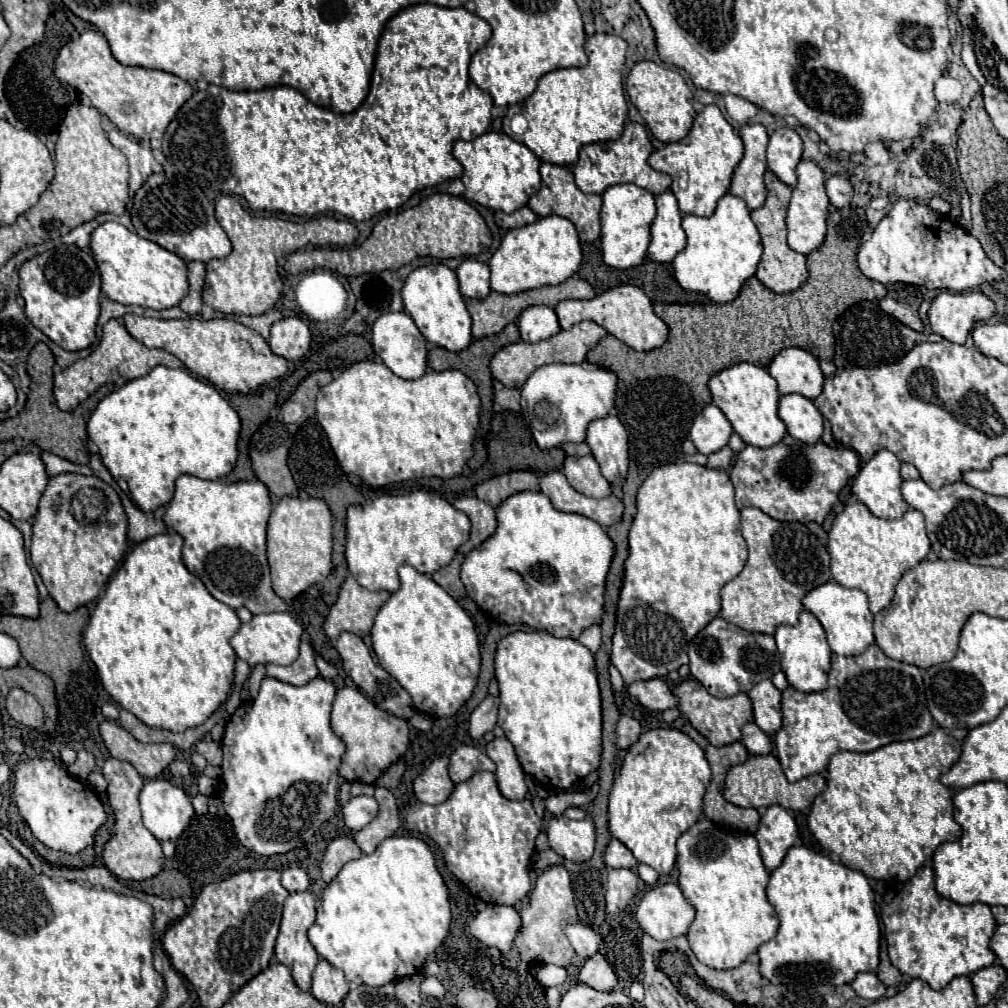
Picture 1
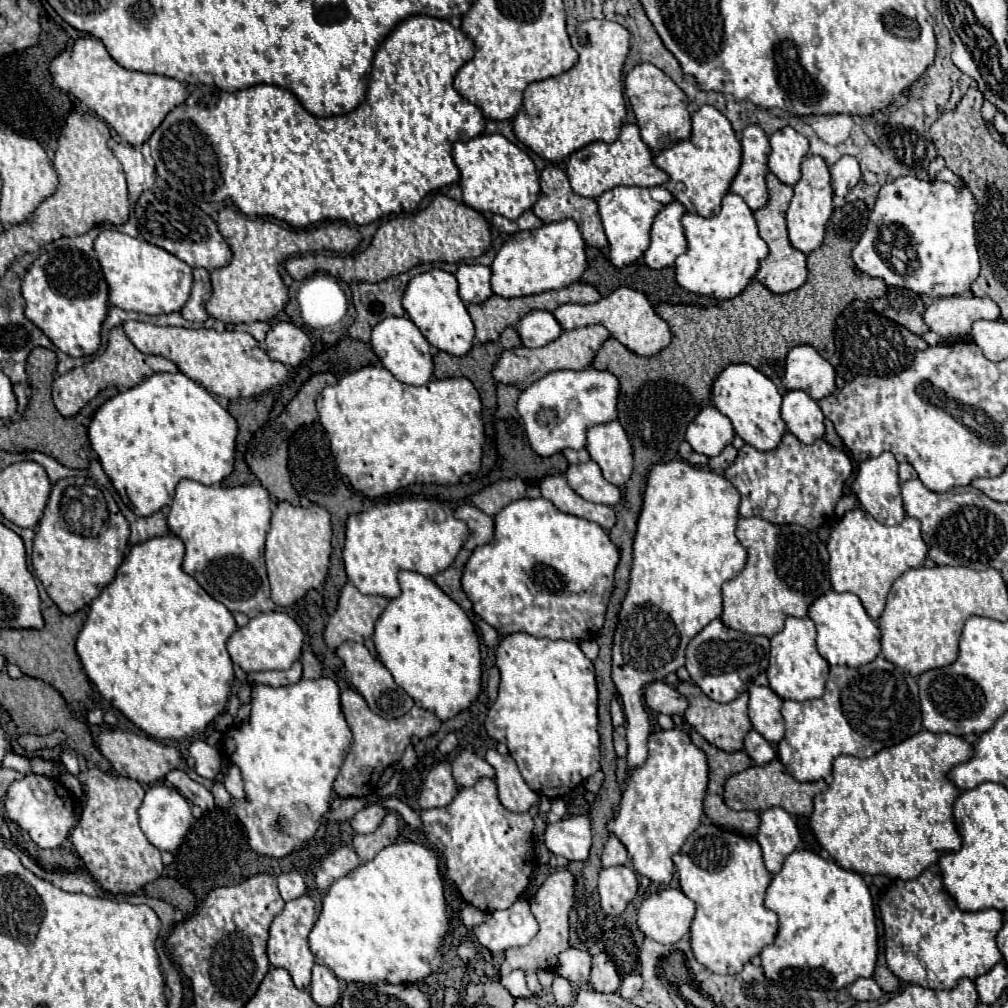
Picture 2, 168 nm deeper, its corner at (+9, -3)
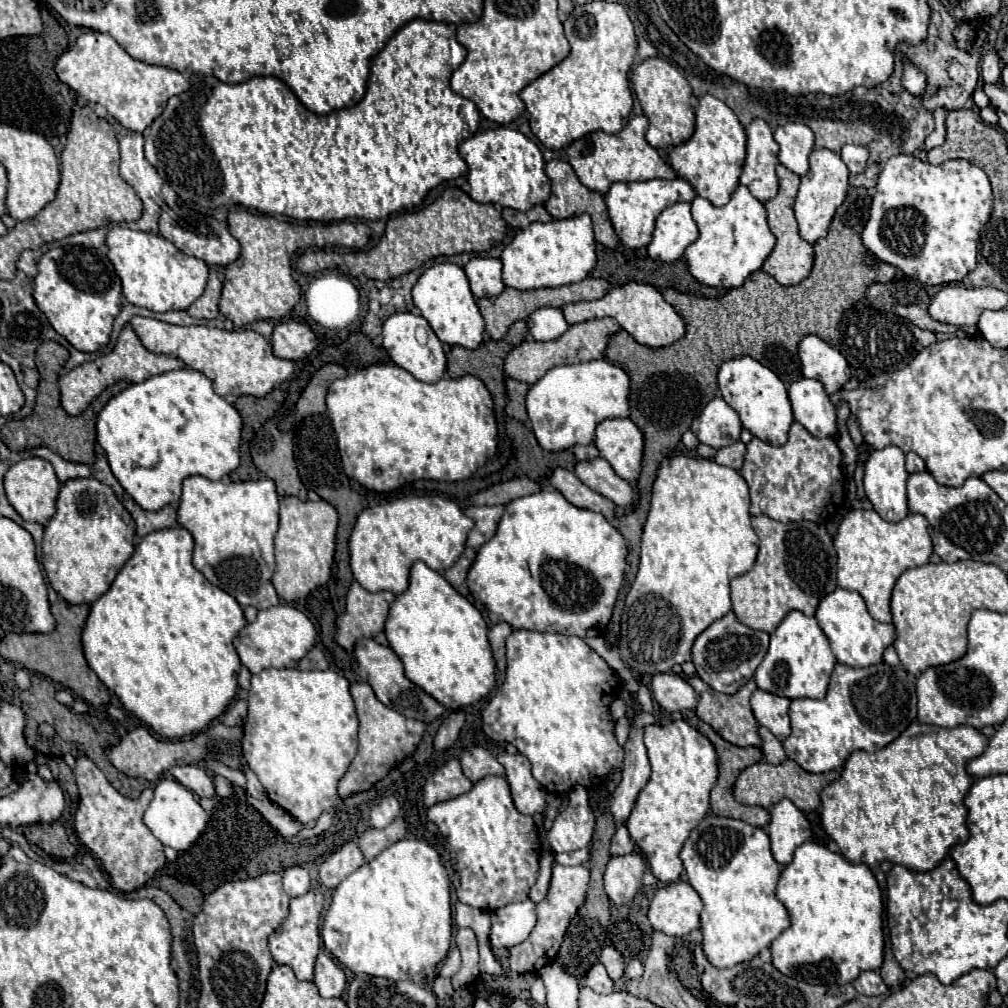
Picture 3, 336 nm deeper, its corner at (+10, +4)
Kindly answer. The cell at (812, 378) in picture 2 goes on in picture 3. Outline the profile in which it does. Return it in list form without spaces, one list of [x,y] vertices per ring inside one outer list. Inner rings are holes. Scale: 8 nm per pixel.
[[[811,334],[799,342],[799,358],[803,376],[823,382],[829,394],[843,390],[843,384],[851,378],[851,368],[845,356],[819,336]]]

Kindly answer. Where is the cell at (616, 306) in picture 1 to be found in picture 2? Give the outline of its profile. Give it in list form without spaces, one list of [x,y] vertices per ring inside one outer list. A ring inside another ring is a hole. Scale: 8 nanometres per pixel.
[[[620,287],[612,295],[592,305],[576,305],[576,303],[560,305],[554,311],[554,317],[562,329],[576,329],[584,325],[604,325],[610,331],[610,335],[618,339],[626,349],[630,349],[636,355],[646,355],[646,357],[656,355],[660,349],[664,349],[672,337],[668,323],[654,313],[646,295],[628,287]]]

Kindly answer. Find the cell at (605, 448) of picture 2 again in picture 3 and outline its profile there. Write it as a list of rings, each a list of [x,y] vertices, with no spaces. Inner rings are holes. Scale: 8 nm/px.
[[[609,418],[597,426],[595,446],[617,476],[635,482],[641,474],[643,432],[629,418]]]

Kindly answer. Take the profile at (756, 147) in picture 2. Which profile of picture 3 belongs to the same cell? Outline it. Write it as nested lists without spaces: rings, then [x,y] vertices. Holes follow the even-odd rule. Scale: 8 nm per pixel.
[[[757,118],[747,128],[747,160],[743,166],[741,182],[749,186],[751,194],[759,202],[767,202],[777,196],[779,182],[775,166],[779,164],[779,146],[773,140],[773,132],[765,120]]]

